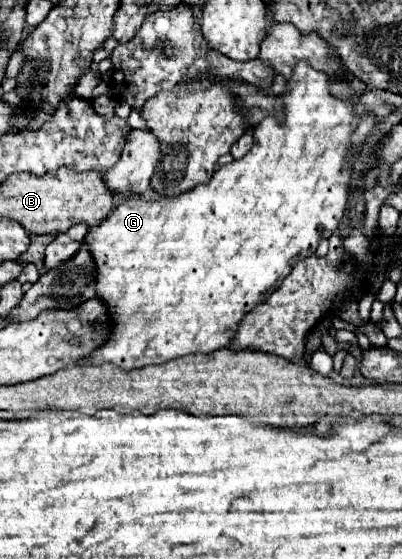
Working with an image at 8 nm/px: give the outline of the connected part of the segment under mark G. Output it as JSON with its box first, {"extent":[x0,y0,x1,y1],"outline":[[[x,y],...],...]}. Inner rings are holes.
{"extent":[85,63,377,369],"outline":[[[299,63],[293,69],[293,77],[287,81],[289,85],[289,93],[283,95],[283,105],[285,105],[285,123],[279,125],[275,121],[275,117],[265,117],[255,129],[253,129],[253,149],[243,157],[237,159],[229,165],[219,167],[211,181],[205,185],[197,185],[195,189],[181,193],[179,197],[159,197],[155,201],[143,201],[141,197],[131,197],[123,203],[119,203],[111,215],[97,227],[91,227],[87,237],[85,237],[85,245],[89,247],[89,253],[93,253],[93,261],[97,261],[97,297],[101,297],[101,301],[105,301],[105,305],[109,305],[109,315],[113,321],[113,337],[109,337],[109,341],[105,341],[105,345],[101,345],[101,349],[95,349],[87,359],[89,365],[103,365],[103,363],[113,363],[119,369],[139,369],[139,367],[147,367],[147,365],[161,365],[167,363],[169,359],[177,359],[177,357],[185,357],[185,355],[193,355],[193,353],[209,353],[215,349],[223,349],[229,347],[233,343],[233,337],[237,333],[239,323],[243,321],[243,317],[255,309],[255,305],[261,305],[261,301],[265,301],[279,285],[281,281],[291,273],[293,265],[297,265],[297,261],[303,261],[309,253],[315,253],[319,247],[319,241],[325,237],[331,237],[331,233],[339,227],[339,221],[343,217],[345,211],[345,203],[347,203],[347,191],[349,191],[349,173],[341,173],[355,157],[355,153],[359,153],[359,145],[365,141],[365,137],[377,127],[375,125],[375,117],[367,115],[367,117],[355,117],[353,115],[353,107],[359,103],[361,95],[363,95],[363,83],[359,79],[355,79],[353,75],[347,77],[353,93],[353,99],[335,99],[329,93],[329,77],[321,71],[311,69],[307,63]]]}

